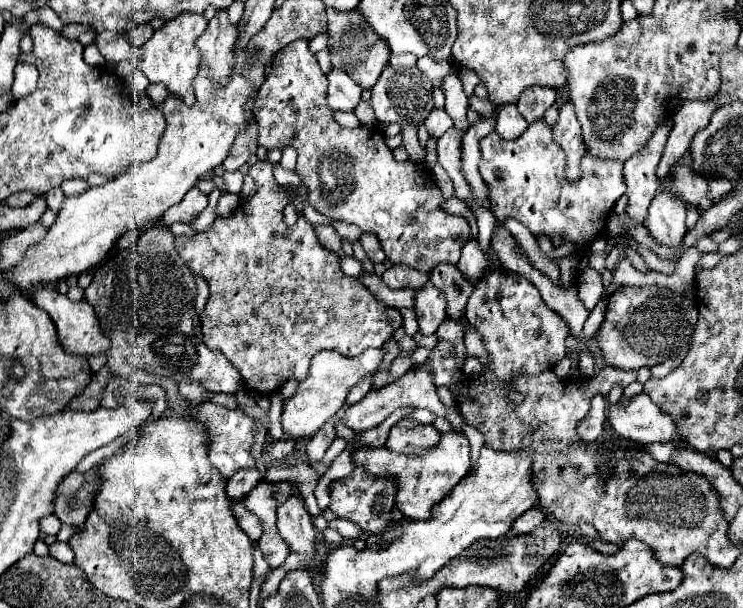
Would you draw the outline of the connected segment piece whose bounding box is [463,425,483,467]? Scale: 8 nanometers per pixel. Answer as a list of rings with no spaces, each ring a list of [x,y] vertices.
[[[463,425],[463,429],[465,429],[465,435],[467,435],[469,443],[471,443],[471,463],[475,467],[477,465],[477,459],[479,459],[479,451],[483,447],[483,435],[477,429],[469,427],[469,425]]]

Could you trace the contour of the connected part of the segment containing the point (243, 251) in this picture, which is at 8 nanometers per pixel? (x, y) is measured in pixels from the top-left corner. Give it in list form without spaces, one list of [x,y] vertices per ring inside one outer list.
[[[257,161],[249,167],[257,193],[229,217],[217,217],[207,231],[195,237],[175,239],[179,257],[193,273],[205,277],[211,291],[201,315],[203,343],[209,349],[221,351],[237,367],[245,385],[259,393],[273,393],[289,379],[303,381],[311,357],[323,349],[355,357],[367,347],[383,347],[395,329],[401,327],[399,311],[377,301],[359,279],[347,277],[341,271],[339,257],[319,243],[313,225],[305,217],[299,217],[295,227],[283,223],[283,207],[289,203],[289,195],[285,187],[275,183],[271,167],[273,163],[269,161]]]

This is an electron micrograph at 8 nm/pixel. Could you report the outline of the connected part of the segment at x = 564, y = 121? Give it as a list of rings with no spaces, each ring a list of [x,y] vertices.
[[[567,101],[559,109],[559,121],[553,127],[553,139],[557,145],[567,155],[567,179],[577,179],[579,177],[579,161],[585,155],[585,145],[583,145],[583,135],[581,135],[581,125],[575,117],[575,107]]]

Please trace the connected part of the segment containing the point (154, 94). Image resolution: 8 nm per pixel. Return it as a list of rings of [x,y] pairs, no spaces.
[[[155,83],[155,85],[149,85],[149,87],[147,87],[147,95],[151,97],[153,105],[155,105],[155,107],[159,107],[159,105],[165,101],[165,97],[167,97],[169,93],[167,93],[167,87],[165,87],[165,85]]]

